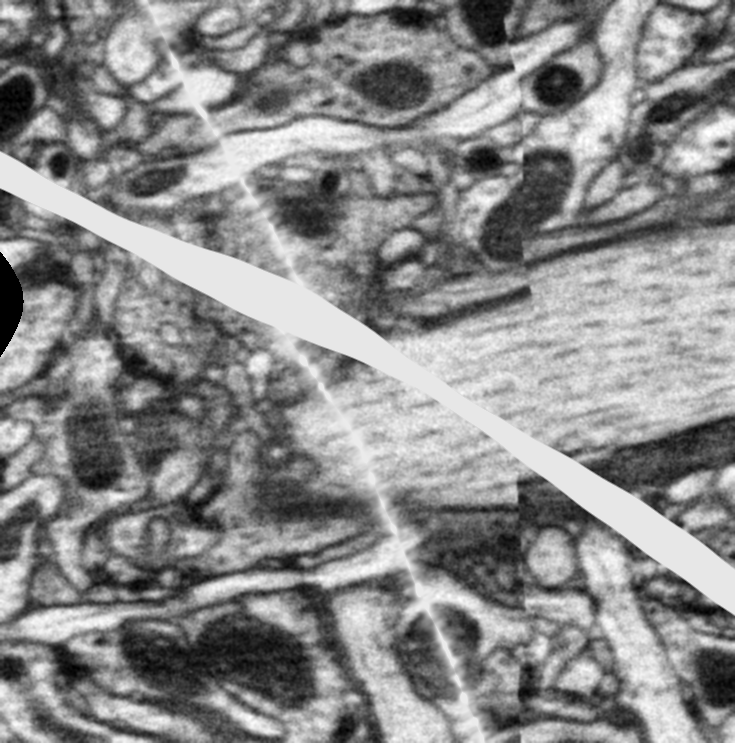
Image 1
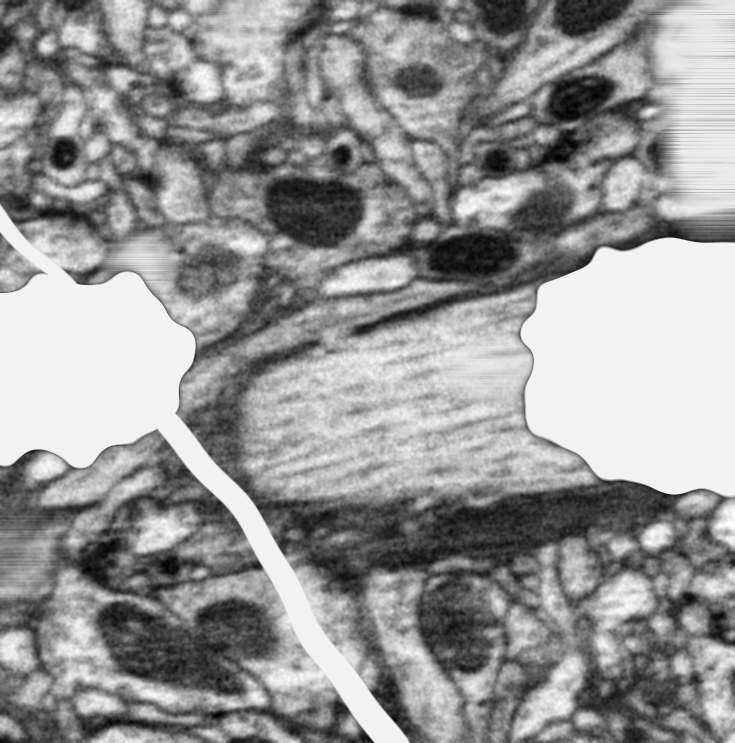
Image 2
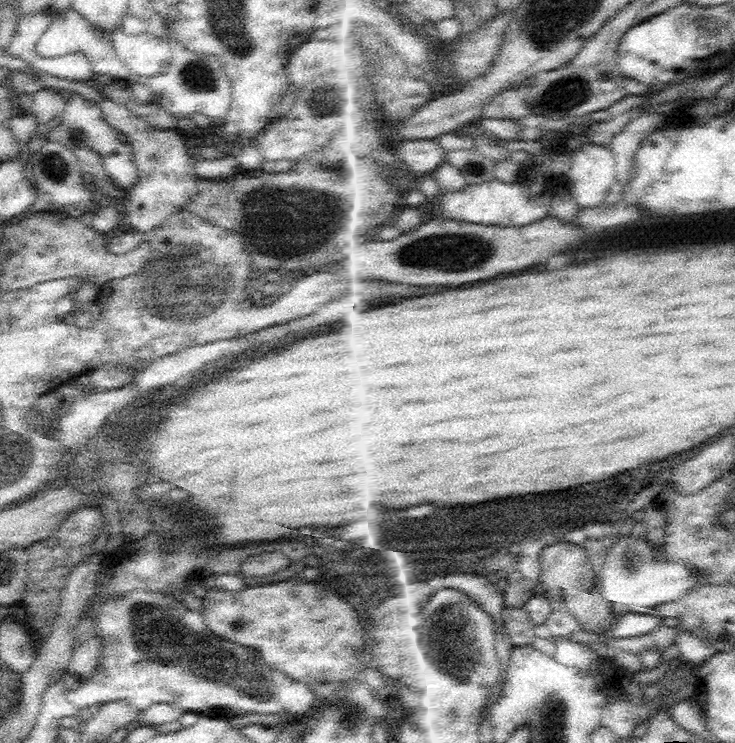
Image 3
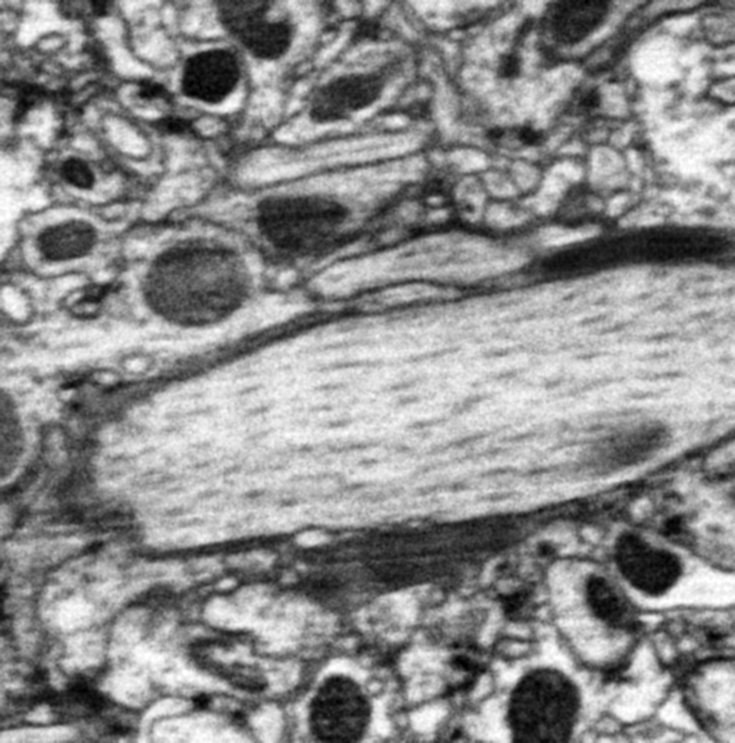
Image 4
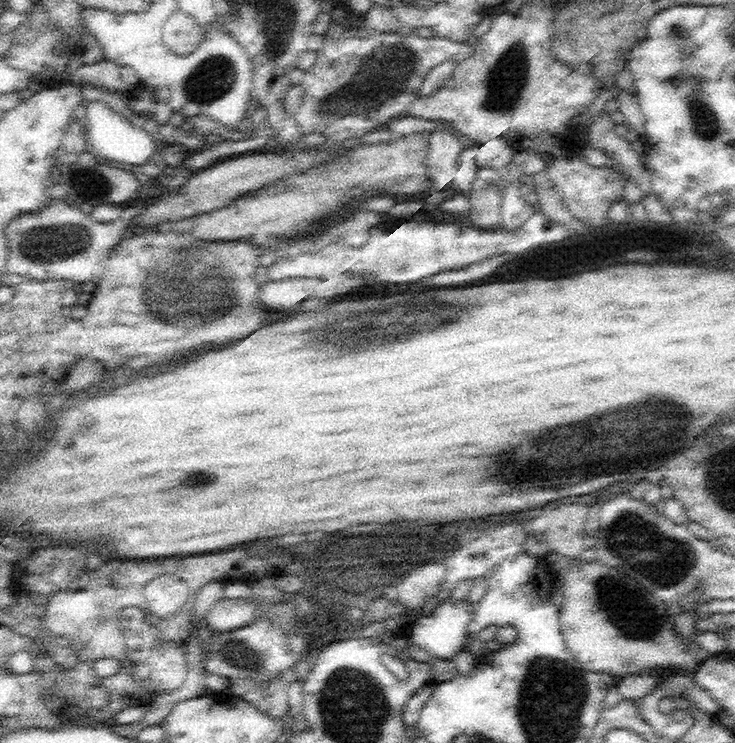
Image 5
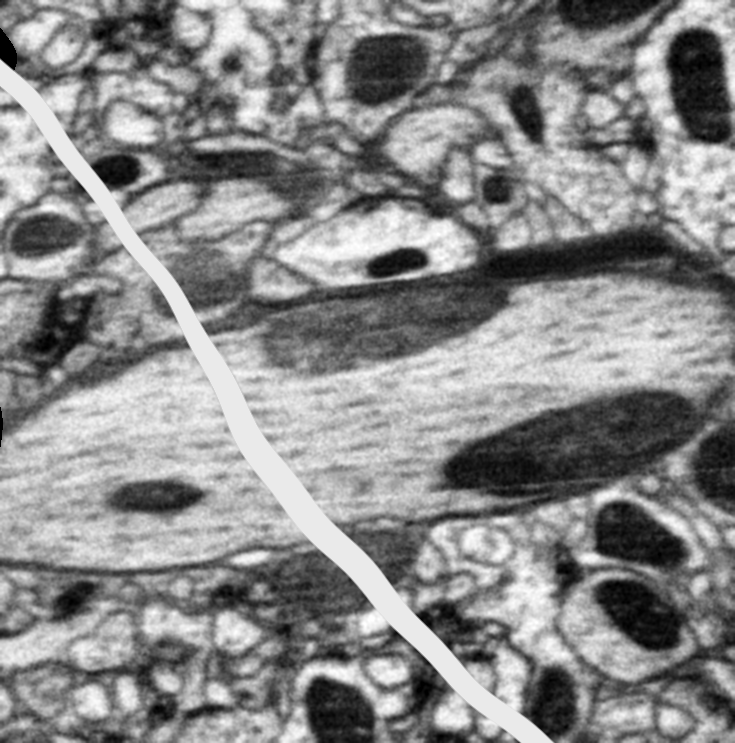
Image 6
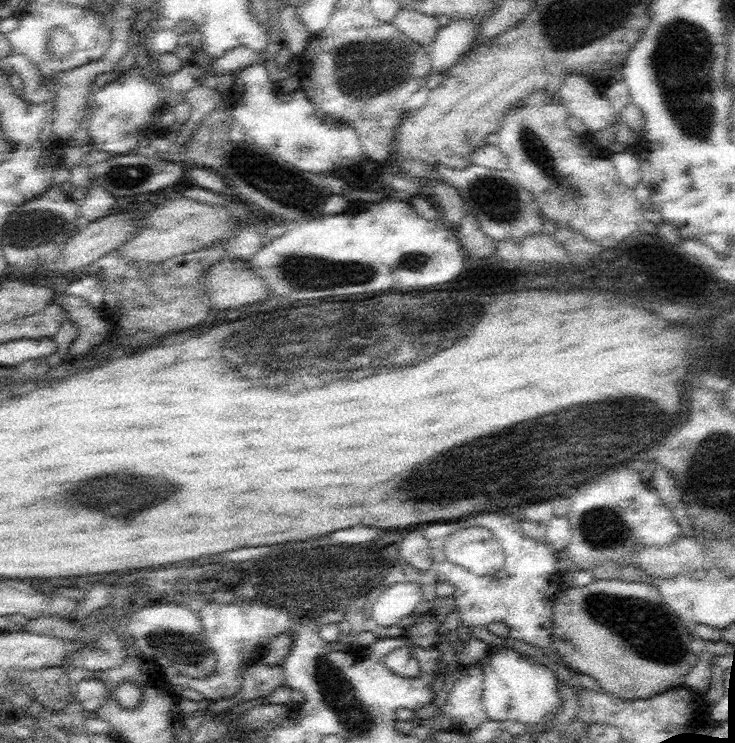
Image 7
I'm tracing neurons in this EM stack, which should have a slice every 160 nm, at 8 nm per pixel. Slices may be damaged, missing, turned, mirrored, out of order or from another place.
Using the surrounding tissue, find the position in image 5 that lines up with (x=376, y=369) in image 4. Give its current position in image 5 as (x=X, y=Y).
(x=383, y=363)

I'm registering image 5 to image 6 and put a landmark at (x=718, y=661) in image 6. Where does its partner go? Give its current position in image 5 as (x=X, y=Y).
(x=717, y=662)

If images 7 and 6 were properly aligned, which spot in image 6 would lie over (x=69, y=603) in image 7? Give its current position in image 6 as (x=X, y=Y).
(x=67, y=604)

